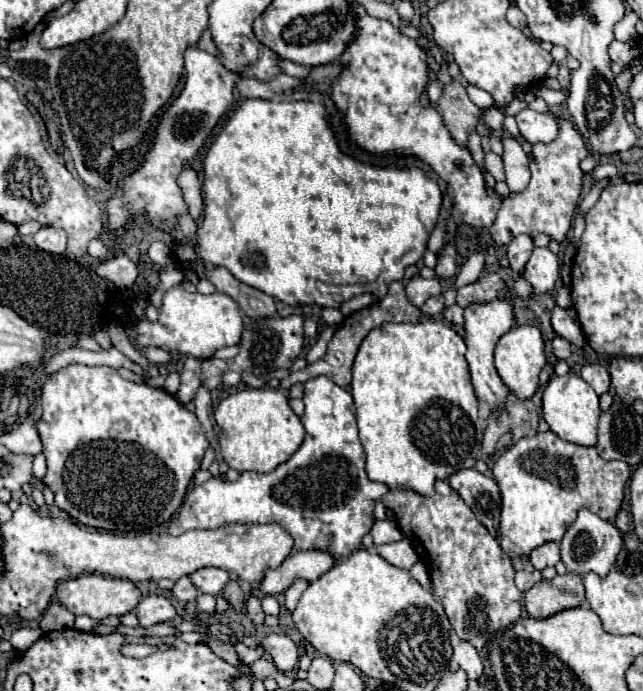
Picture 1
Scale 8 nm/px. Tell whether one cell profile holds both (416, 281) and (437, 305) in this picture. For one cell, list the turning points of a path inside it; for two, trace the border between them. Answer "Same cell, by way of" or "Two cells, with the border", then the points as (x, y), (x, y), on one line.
Two cells, with the border (420, 309), (422, 308), (422, 305), (424, 305), (424, 303), (426, 303), (426, 301), (430, 297), (442, 293)

